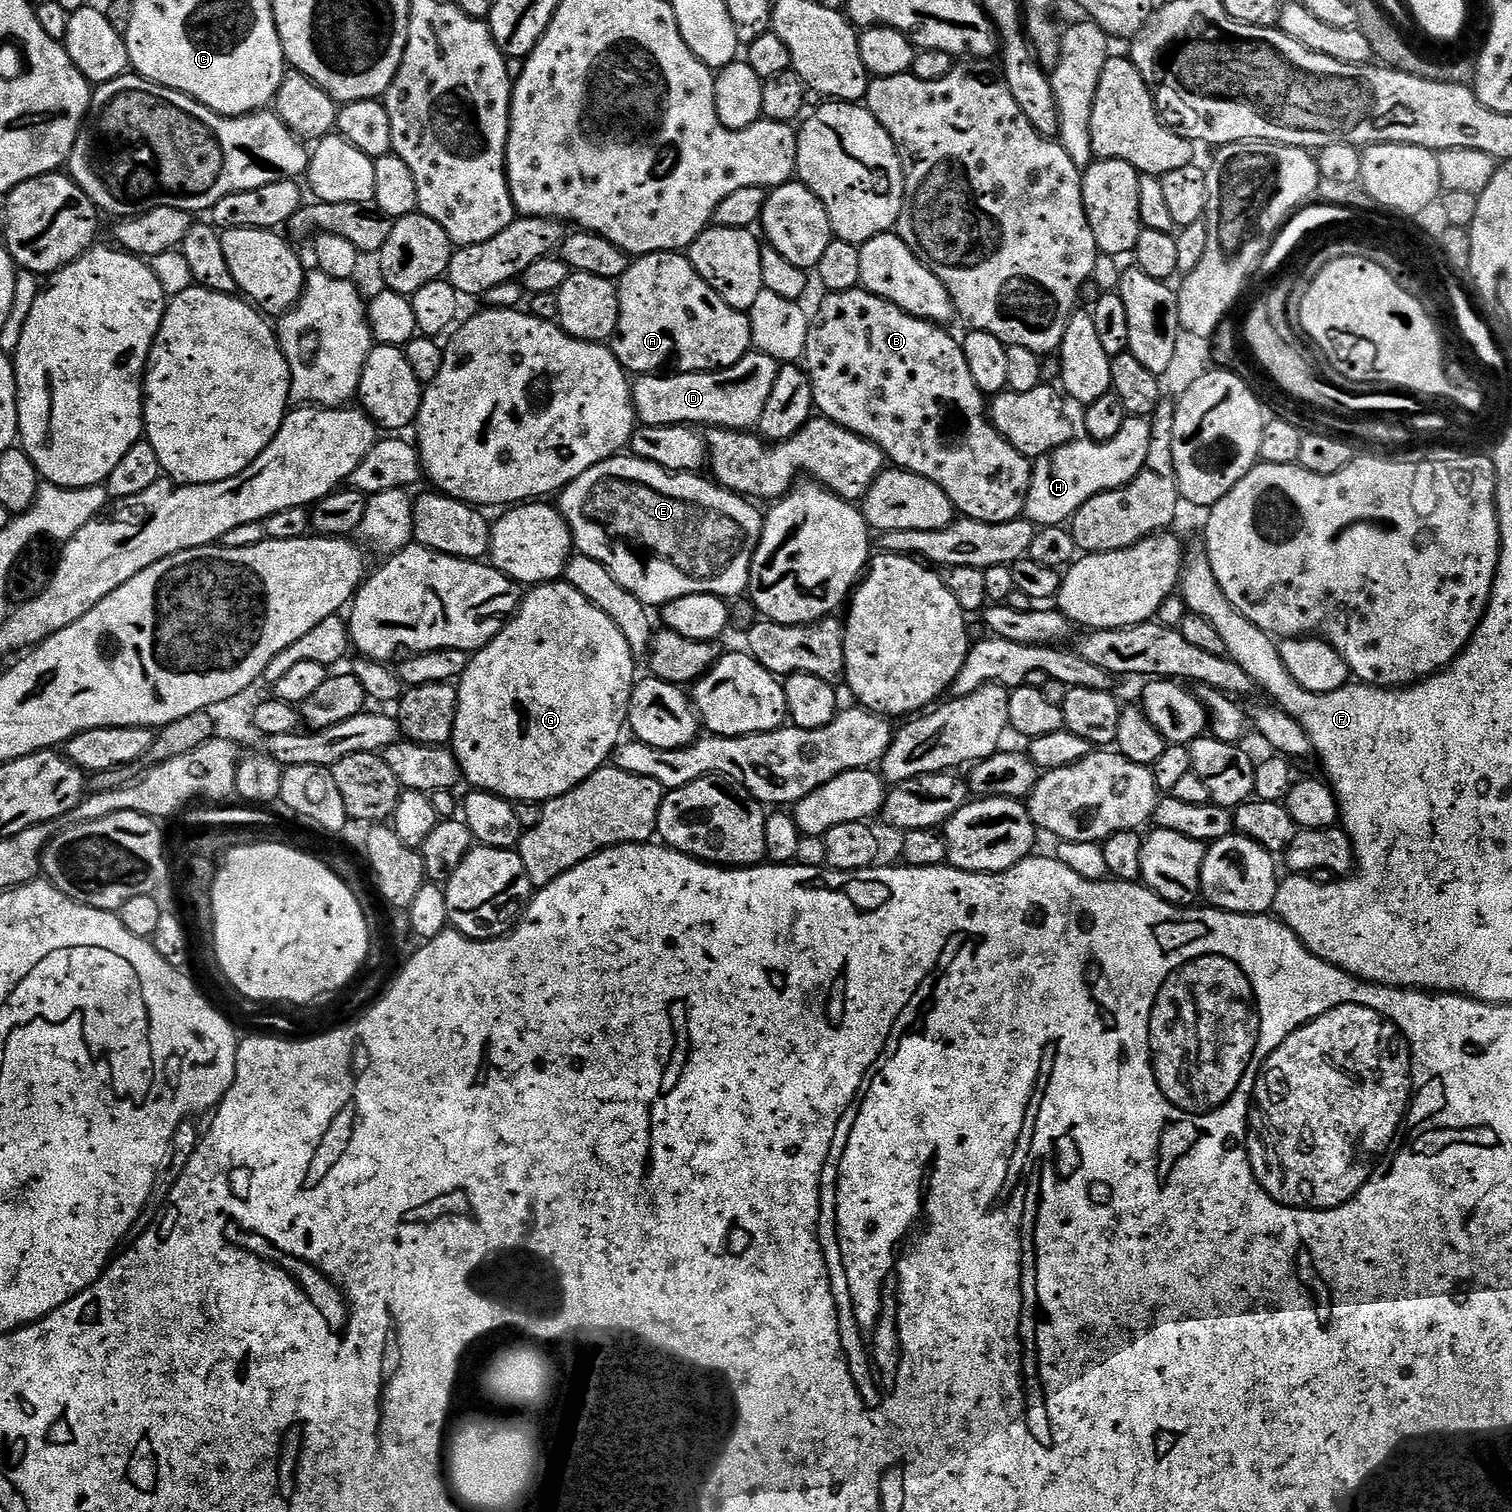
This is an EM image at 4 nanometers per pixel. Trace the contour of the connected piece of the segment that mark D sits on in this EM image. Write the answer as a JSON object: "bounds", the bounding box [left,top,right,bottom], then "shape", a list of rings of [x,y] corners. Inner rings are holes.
{"bounds":[631,351,778,430],"shape":[[[749,351],[734,366],[719,372],[676,372],[668,374],[644,374],[631,385],[632,402],[641,425],[649,428],[665,426],[693,426],[692,424],[712,424],[716,430],[748,430],[755,427],[762,418],[762,412],[770,398],[778,371],[778,362],[765,352]]]}

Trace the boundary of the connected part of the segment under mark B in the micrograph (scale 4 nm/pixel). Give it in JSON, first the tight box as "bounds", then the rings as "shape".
{"bounds":[803,290,1033,524],"shape":[[[851,290],[847,292],[833,292],[825,295],[816,316],[811,317],[806,338],[806,350],[803,359],[808,360],[806,371],[812,382],[813,402],[817,413],[825,420],[833,420],[840,427],[856,433],[858,436],[871,440],[895,467],[903,468],[905,472],[917,472],[927,480],[933,480],[944,493],[952,499],[953,505],[960,508],[969,520],[982,520],[986,524],[1005,524],[1011,520],[1021,519],[1024,511],[1024,499],[1028,496],[1028,487],[1032,481],[1033,461],[1023,456],[1018,449],[1012,447],[995,428],[992,427],[986,415],[986,400],[983,393],[972,378],[971,369],[964,356],[963,347],[943,327],[926,320],[917,320],[909,316],[901,308],[888,303],[880,296],[873,296],[871,292]]]}

